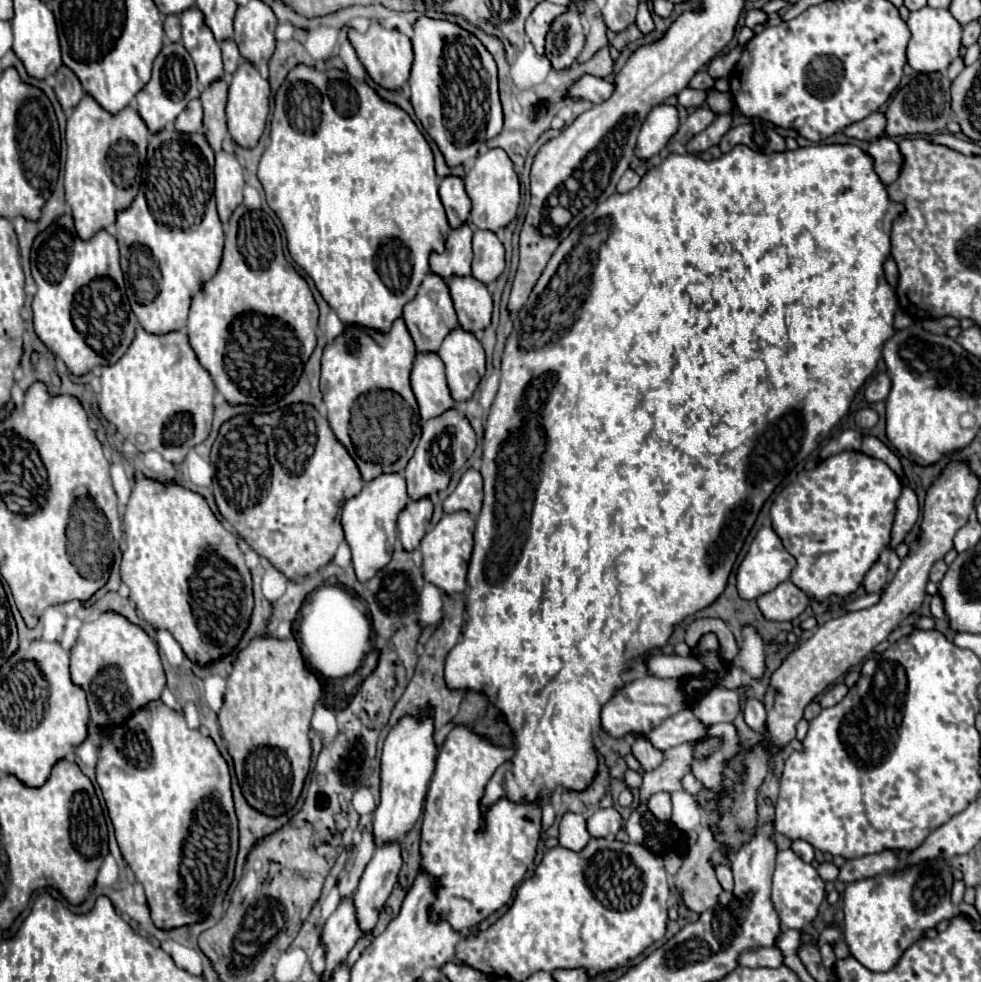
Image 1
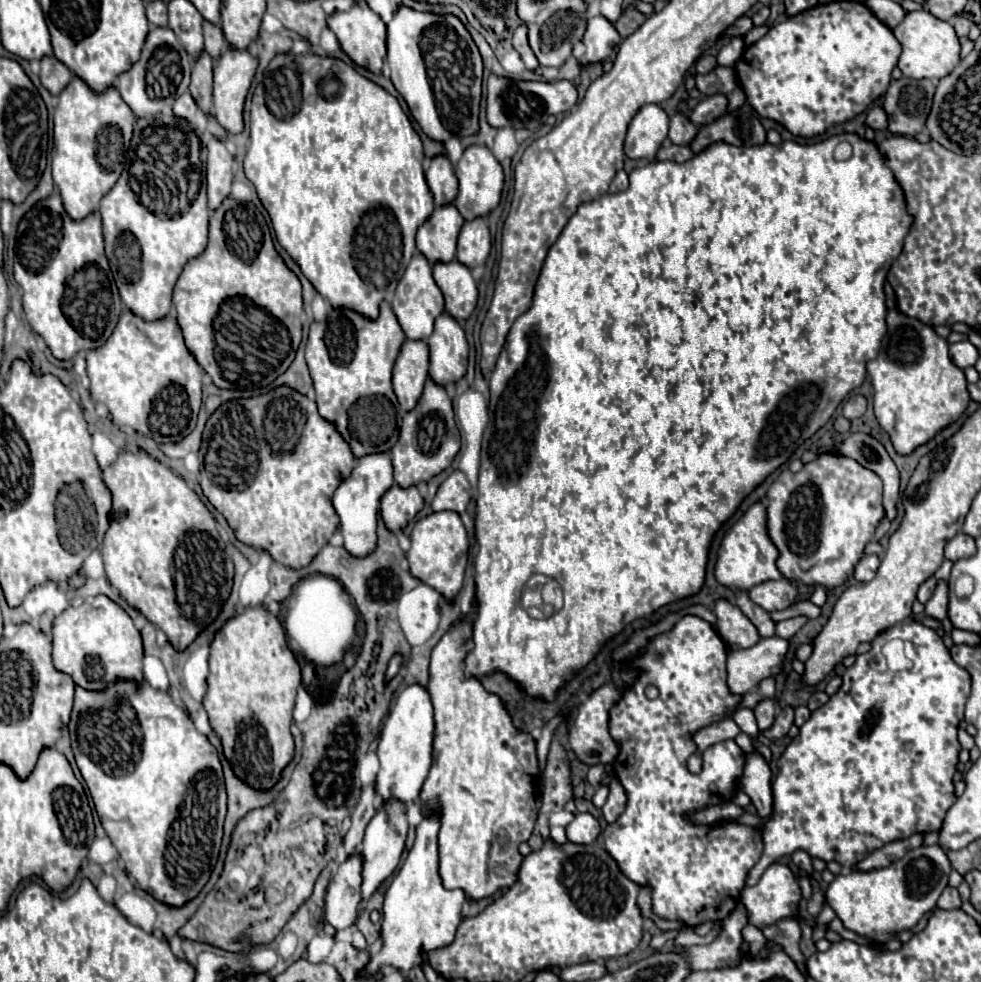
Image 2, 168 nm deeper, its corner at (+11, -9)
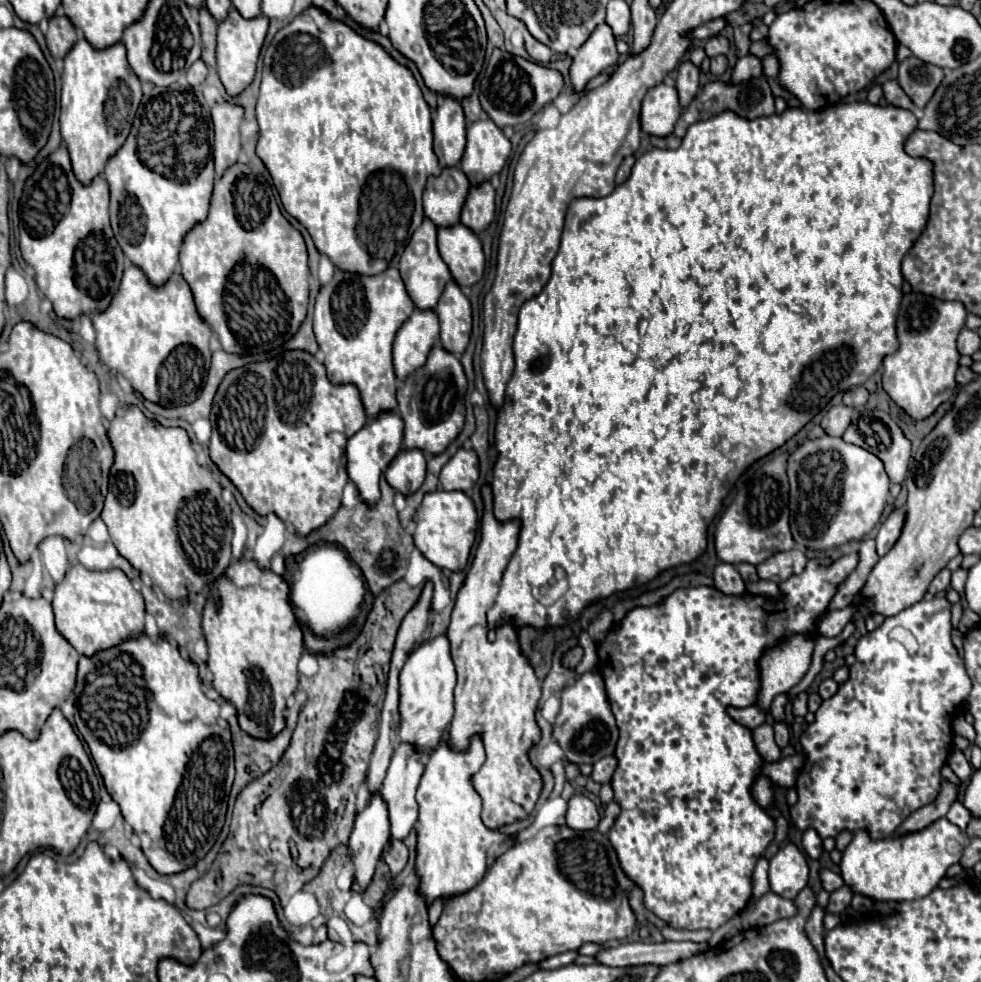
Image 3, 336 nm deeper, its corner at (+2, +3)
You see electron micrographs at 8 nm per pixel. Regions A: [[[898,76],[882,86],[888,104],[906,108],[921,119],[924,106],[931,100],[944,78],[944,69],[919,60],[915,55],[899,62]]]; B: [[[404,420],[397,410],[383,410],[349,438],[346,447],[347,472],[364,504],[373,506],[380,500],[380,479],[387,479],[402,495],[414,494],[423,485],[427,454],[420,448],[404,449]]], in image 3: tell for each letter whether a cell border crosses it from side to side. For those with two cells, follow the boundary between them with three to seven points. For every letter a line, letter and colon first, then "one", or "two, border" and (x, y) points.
A: two, border (896, 78), (904, 93), (921, 109)
B: two, border (403, 448), (386, 465), (382, 473), (383, 475)

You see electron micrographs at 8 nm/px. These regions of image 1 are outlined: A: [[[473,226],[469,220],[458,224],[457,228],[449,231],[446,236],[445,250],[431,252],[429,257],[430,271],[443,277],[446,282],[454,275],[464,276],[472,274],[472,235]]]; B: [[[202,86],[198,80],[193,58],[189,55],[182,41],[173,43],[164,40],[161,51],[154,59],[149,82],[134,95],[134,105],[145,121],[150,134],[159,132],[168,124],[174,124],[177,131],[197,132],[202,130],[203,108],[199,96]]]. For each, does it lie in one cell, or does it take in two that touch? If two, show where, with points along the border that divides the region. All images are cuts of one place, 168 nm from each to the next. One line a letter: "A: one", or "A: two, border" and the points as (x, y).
A: one
B: two, border (197, 98), (193, 97), (172, 122)

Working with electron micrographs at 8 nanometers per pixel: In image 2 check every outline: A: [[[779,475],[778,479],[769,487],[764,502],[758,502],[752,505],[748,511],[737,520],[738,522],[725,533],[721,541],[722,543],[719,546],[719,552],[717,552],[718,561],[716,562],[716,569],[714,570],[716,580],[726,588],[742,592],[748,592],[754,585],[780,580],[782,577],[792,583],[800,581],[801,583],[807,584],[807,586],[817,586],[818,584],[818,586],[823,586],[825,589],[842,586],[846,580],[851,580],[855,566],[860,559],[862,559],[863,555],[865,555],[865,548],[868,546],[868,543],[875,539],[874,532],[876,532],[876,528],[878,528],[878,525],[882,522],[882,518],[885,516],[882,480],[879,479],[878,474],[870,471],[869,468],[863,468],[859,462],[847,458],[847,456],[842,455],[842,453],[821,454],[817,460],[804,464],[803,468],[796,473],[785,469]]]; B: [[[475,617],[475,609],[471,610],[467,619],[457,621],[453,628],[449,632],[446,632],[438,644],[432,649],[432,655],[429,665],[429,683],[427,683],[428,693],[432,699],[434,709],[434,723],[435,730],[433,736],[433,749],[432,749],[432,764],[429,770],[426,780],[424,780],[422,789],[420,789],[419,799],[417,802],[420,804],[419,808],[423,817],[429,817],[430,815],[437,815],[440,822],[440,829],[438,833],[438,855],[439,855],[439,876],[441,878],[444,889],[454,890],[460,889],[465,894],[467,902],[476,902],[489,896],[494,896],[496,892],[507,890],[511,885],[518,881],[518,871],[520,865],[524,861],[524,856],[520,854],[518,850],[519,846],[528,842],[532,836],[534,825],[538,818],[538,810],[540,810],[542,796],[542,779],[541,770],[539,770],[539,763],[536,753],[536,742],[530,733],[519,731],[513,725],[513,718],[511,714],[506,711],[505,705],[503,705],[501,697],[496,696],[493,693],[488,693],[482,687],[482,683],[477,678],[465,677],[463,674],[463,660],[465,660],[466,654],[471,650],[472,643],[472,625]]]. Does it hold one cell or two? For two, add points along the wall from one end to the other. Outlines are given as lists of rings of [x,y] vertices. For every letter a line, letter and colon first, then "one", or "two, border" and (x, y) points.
A: two, border (764, 502), (767, 535), (777, 550), (776, 566), (783, 576)
B: one

